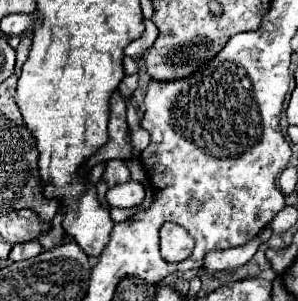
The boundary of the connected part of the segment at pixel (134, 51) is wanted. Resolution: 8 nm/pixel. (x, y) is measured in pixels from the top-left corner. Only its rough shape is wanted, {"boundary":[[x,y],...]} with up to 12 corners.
{"boundary":[[146,19],[146,31],[126,47],[126,55],[142,59],[154,45],[158,27]]}

